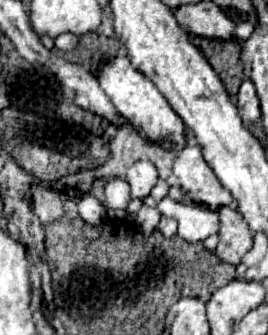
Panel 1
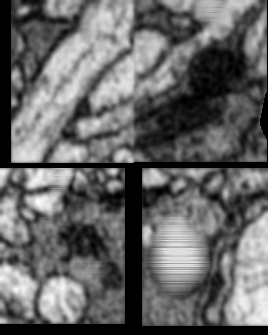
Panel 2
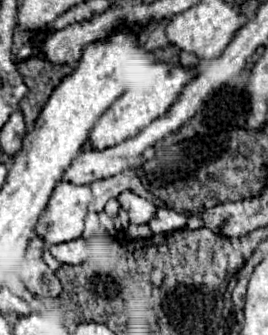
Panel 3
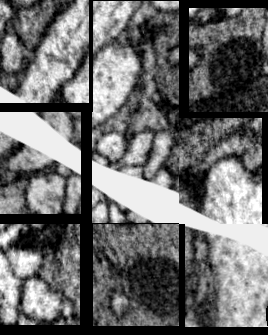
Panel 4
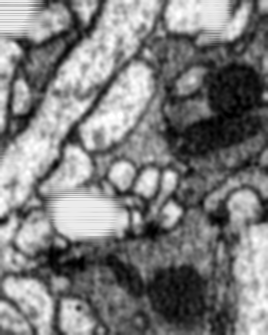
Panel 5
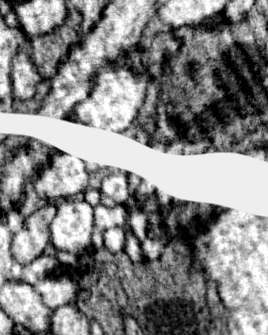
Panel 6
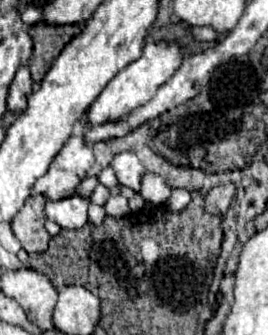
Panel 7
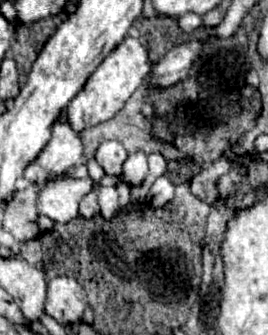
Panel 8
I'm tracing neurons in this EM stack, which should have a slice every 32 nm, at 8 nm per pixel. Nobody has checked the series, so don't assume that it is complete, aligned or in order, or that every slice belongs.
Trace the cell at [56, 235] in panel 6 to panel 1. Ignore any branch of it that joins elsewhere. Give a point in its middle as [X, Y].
[195, 224]

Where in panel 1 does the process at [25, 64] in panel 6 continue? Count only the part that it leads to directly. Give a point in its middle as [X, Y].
[247, 104]

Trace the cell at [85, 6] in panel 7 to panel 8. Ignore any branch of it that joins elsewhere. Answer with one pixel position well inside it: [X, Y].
[48, 0]

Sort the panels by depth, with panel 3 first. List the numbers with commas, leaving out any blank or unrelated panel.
3, 2, 7, 1, 8, 5, 4, 6

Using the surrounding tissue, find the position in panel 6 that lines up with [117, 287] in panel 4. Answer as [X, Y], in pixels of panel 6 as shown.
[133, 322]

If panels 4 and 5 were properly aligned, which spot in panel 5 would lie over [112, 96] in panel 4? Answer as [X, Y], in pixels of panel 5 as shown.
[122, 120]

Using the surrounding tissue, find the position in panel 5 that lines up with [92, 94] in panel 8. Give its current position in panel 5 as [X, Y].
[104, 114]

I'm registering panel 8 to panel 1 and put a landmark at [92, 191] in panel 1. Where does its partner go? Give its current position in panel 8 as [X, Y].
[162, 171]

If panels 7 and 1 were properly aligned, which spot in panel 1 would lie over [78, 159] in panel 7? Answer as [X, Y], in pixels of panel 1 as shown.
[189, 172]

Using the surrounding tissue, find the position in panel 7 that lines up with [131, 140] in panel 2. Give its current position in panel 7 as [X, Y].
[135, 149]

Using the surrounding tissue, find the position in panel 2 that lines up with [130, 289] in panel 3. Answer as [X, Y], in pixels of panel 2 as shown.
[103, 244]

